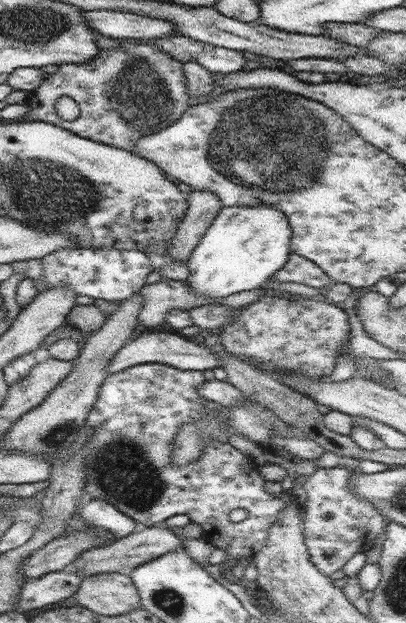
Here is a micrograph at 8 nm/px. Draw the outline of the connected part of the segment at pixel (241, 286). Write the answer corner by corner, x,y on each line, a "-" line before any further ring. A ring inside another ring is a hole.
261,203
259,207
237,205
221,208
186,261
189,289
197,297
211,299
262,289
266,281
289,259
290,236
289,219
275,207

